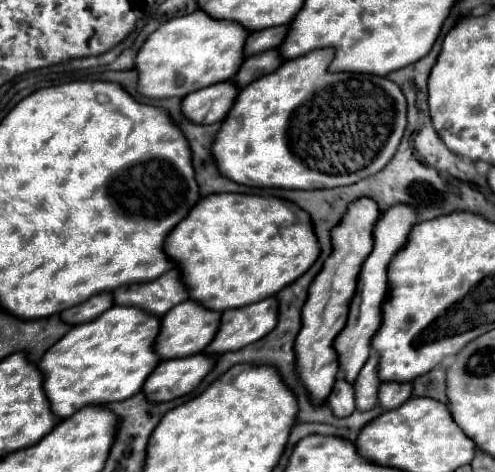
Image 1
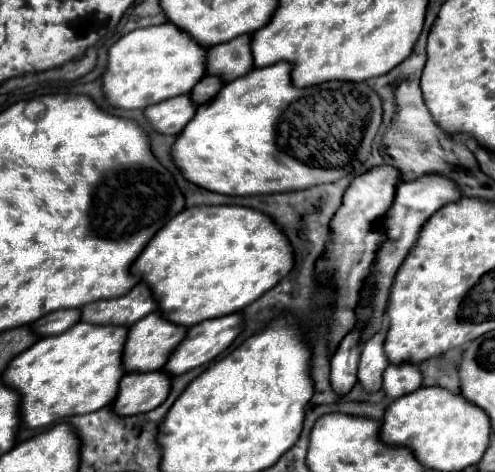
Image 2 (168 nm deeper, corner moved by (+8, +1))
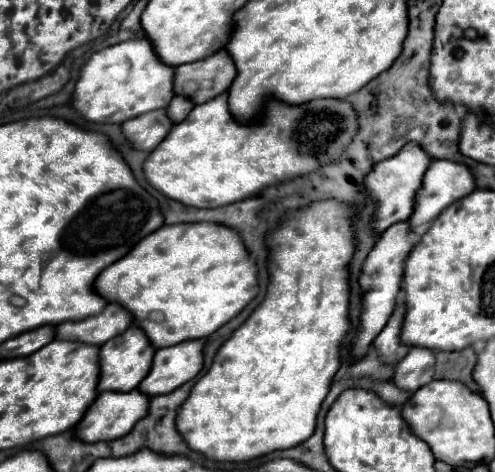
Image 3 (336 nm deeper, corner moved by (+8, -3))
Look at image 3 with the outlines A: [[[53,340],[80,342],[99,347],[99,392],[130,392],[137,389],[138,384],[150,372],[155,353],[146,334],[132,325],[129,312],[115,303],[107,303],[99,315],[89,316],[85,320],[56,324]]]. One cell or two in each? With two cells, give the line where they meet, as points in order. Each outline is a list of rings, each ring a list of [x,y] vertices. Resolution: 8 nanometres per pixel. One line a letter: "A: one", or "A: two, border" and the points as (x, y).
A: two, border (131, 325), (122, 333), (105, 341), (99, 347)

